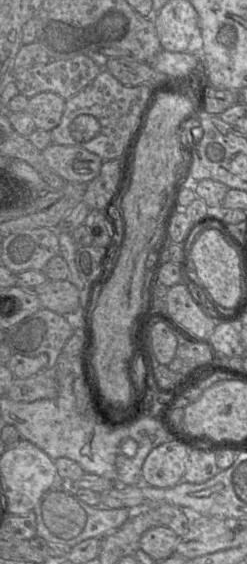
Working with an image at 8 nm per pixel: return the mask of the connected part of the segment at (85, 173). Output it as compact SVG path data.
M50 144L41 153L47 165L66 182L89 183L103 163L98 155L77 146Z

